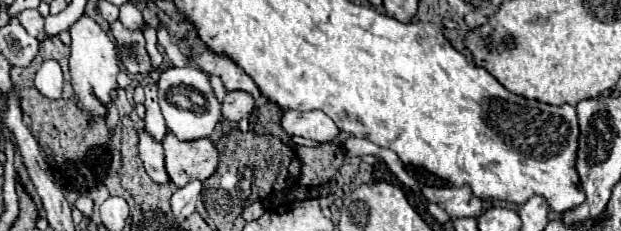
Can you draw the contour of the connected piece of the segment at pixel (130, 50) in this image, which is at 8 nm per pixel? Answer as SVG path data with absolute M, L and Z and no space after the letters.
M120 21L112 23L110 31L114 35L116 49L118 49L118 59L124 67L124 71L132 77L150 75L152 73L152 63L150 63L150 55L146 51L146 39L144 39L142 31L140 29L126 31L126 27Z

